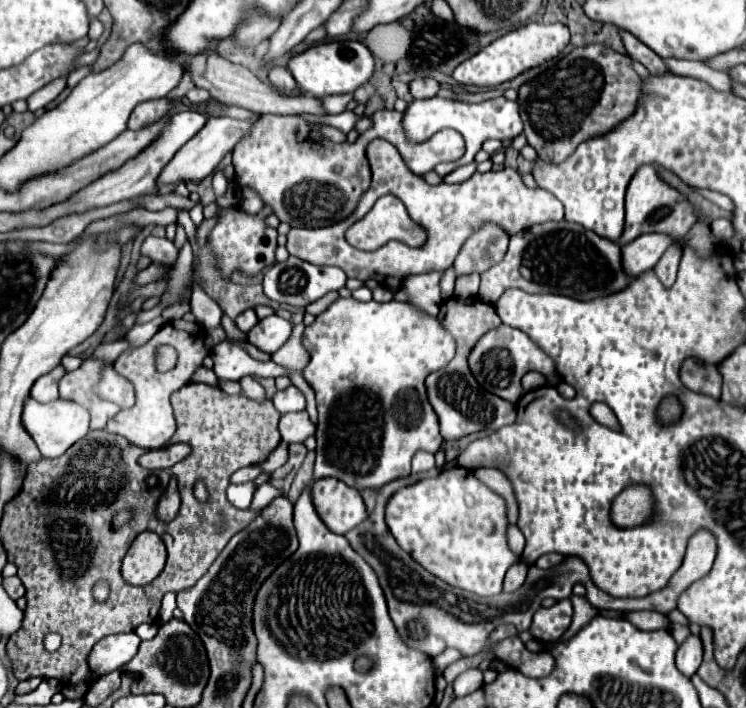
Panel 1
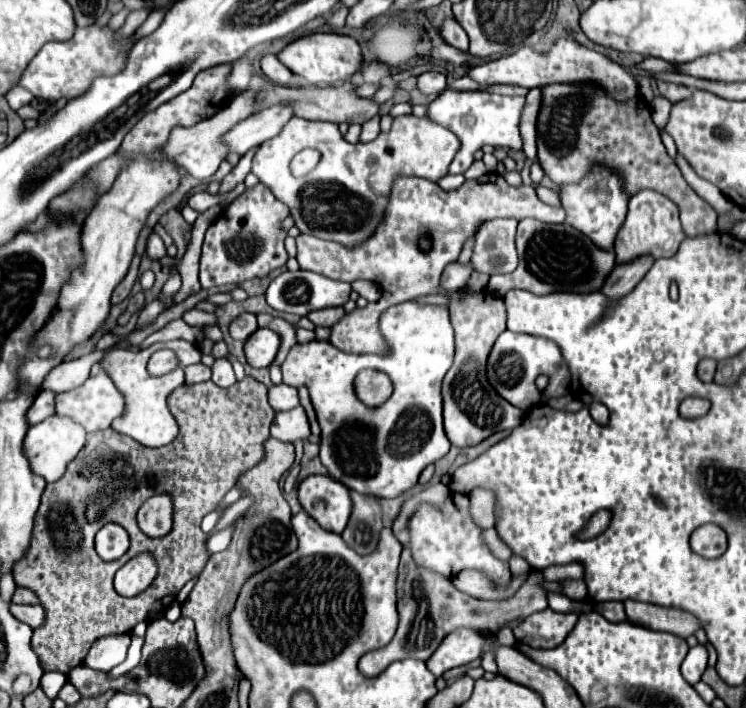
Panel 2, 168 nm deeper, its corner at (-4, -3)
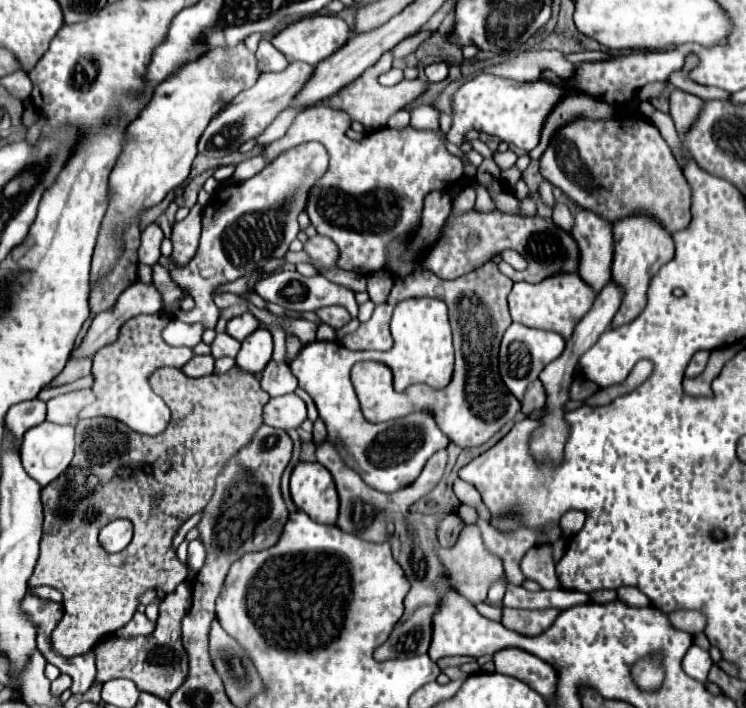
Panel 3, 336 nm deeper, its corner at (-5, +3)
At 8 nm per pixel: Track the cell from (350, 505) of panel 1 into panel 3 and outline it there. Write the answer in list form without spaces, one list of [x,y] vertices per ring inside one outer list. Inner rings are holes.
[[[300,461],[290,477],[290,493],[296,507],[314,521],[336,525],[340,501],[334,479],[324,465]]]

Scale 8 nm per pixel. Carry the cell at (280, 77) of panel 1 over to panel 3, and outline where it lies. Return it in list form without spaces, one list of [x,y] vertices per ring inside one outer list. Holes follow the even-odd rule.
[[[268,39],[260,41],[256,51],[256,61],[260,71],[282,71],[288,65],[288,59]]]

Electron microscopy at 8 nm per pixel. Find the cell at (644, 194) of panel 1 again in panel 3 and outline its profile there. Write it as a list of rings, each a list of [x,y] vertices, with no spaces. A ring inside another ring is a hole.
[[[632,213],[618,221],[614,221],[614,261],[612,261],[612,279],[624,287],[622,305],[612,321],[614,327],[630,323],[638,317],[646,305],[646,289],[650,277],[658,273],[658,269],[674,257],[674,239],[672,233],[660,225],[660,221],[650,213]]]

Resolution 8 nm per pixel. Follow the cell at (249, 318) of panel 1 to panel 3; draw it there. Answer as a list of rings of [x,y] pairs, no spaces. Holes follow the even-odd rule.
[[[248,311],[248,313],[244,313],[244,315],[238,315],[238,317],[230,319],[226,331],[228,331],[228,335],[232,335],[234,339],[242,341],[242,339],[246,339],[252,331],[256,331],[258,325],[260,325],[258,319]]]

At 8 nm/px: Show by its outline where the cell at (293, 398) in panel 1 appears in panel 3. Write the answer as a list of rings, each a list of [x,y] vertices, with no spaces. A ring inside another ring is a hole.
[[[270,361],[266,365],[266,369],[262,371],[262,389],[270,397],[280,397],[280,395],[294,393],[296,387],[298,387],[298,379],[290,373],[288,365],[284,365],[284,363]]]

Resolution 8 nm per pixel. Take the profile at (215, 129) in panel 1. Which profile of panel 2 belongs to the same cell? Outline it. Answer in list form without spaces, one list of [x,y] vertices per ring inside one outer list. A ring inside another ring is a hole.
[[[277,103],[251,115],[225,135],[229,153],[245,155],[251,147],[257,147],[263,141],[273,139],[275,135],[281,133],[281,129],[291,117],[293,117],[293,105],[289,103]]]

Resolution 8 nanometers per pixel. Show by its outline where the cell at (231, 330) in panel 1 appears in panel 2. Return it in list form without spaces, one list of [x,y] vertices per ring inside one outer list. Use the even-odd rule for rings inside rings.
[[[197,309],[185,311],[181,319],[189,325],[215,325],[215,315],[213,313],[203,313],[203,311],[197,311]]]

